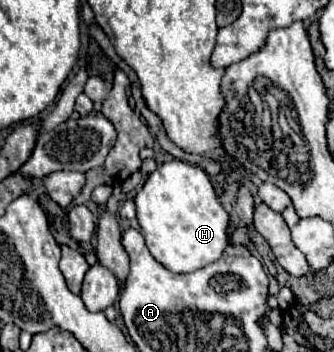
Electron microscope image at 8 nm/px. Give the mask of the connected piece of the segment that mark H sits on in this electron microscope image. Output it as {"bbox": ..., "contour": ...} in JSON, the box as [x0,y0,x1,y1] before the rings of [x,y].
{"bbox":[135,160,229,274],"contour":[[[171,160],[171,162],[159,164],[155,168],[155,172],[145,180],[143,188],[137,192],[135,206],[137,206],[139,228],[141,228],[141,234],[145,236],[151,256],[171,272],[187,274],[187,272],[199,270],[199,268],[215,262],[229,244],[229,240],[227,240],[229,216],[223,210],[223,206],[219,204],[209,176],[199,166],[191,166],[181,160]]]}

